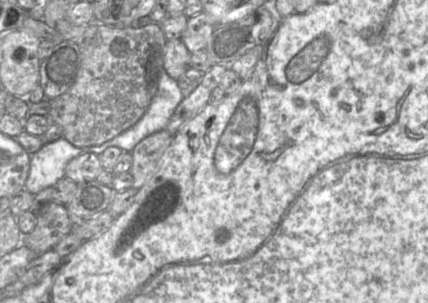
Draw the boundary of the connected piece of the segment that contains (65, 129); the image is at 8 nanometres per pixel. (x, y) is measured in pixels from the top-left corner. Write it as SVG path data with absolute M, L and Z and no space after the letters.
M92 21L96 33L80 44L82 55L81 67L75 83L60 96L49 100L50 122L58 125L63 138L75 147L97 146L123 133L144 115L155 96L162 69L167 38L160 23L149 22L144 25L113 27Z

